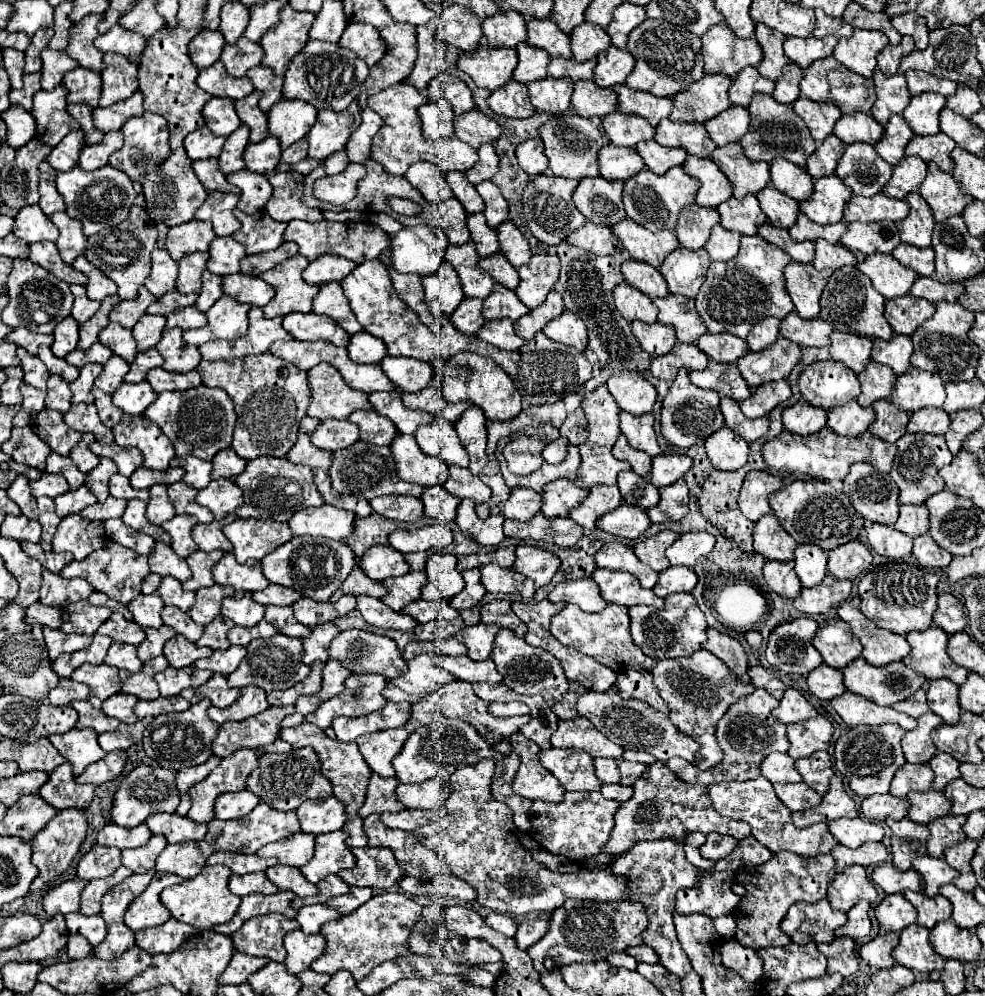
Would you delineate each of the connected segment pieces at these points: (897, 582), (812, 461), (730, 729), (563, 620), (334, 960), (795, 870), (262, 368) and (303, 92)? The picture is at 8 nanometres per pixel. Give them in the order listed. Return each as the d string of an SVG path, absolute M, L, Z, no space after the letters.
M890 560L872 568L858 584L860 594L860 610L866 618L870 618L878 628L890 630L894 634L906 636L912 630L928 630L932 626L932 614L936 610L936 592L938 576L934 572L926 572L924 568L908 562Z
M826 426L818 434L810 434L810 436L796 436L788 430L784 430L778 438L774 438L762 446L762 458L774 470L798 472L798 474L806 474L816 480L844 480L844 476L848 474L848 470L854 462L868 462L880 472L890 472L896 450L898 448L894 444L880 440L872 432L864 432L860 436L850 438L850 436L836 434L834 430L830 430Z
M756 690L754 694L746 696L744 700L738 700L732 704L726 714L716 724L716 740L720 748L724 750L724 758L720 764L716 764L710 770L700 771L695 766L678 757L672 758L666 766L674 770L682 780L691 784L716 784L718 782L746 781L760 776L760 762L770 752L786 752L788 750L788 738L786 738L786 726L778 722L772 716L772 710L780 702L768 694L766 690Z
M568 604L560 614L556 614L552 618L550 632L558 642L562 642L566 646L572 646L580 654L586 654L586 656L594 658L596 662L602 662L602 664L610 666L614 672L628 672L630 668L650 670L652 664L654 664L650 658L646 658L642 654L642 650L638 646L634 646L634 642L630 638L628 608L626 606L606 604L604 610L600 610L596 614L586 614L578 606Z
M382 892L370 898L370 902L362 904L352 914L346 914L342 920L328 922L322 926L320 934L326 936L328 948L326 952L312 962L312 970L336 974L338 970L348 970L356 980L366 978L378 964L386 960L394 960L398 956L412 954L410 950L410 934L412 928L422 920L424 906L404 894Z
M776 854L772 860L760 866L760 880L754 886L746 886L746 896L742 898L738 910L734 912L738 922L736 940L748 948L768 948L768 946L786 946L792 942L788 934L782 932L780 922L786 916L788 908L796 902L816 904L826 898L828 882L834 878L834 858L814 856L814 858L798 858L798 854Z
M266 352L260 356L232 358L232 360L202 360L196 368L202 384L218 386L234 400L238 426L234 430L232 450L244 460L258 456L286 456L296 442L300 420L306 416L310 404L310 386L306 372L290 366L290 362Z
M308 40L308 44L290 60L284 74L284 100L304 100L312 104L316 110L334 110L342 112L348 104L358 98L364 80L368 78L370 68L350 50L340 44L326 44L318 40Z

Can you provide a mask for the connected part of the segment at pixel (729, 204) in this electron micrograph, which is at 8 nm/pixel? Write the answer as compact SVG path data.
M746 196L744 200L730 198L730 200L722 202L716 210L720 212L722 228L736 230L736 232L748 234L748 236L758 234L758 226L768 222L766 214L760 210L760 202L756 200L756 196Z

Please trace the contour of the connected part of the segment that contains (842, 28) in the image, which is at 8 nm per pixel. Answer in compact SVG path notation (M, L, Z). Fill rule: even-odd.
M814 10L816 12L816 28L814 28L814 36L816 38L824 38L824 36L836 36L836 38L850 38L854 28L844 22L842 18L830 18L824 14L824 10Z

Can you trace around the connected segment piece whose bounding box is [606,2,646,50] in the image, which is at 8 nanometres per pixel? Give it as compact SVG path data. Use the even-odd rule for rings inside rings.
M622 2L616 10L614 10L614 20L610 22L610 26L606 28L608 36L612 38L612 44L616 48L626 48L628 42L628 34L646 20L644 8L630 4L630 2Z

